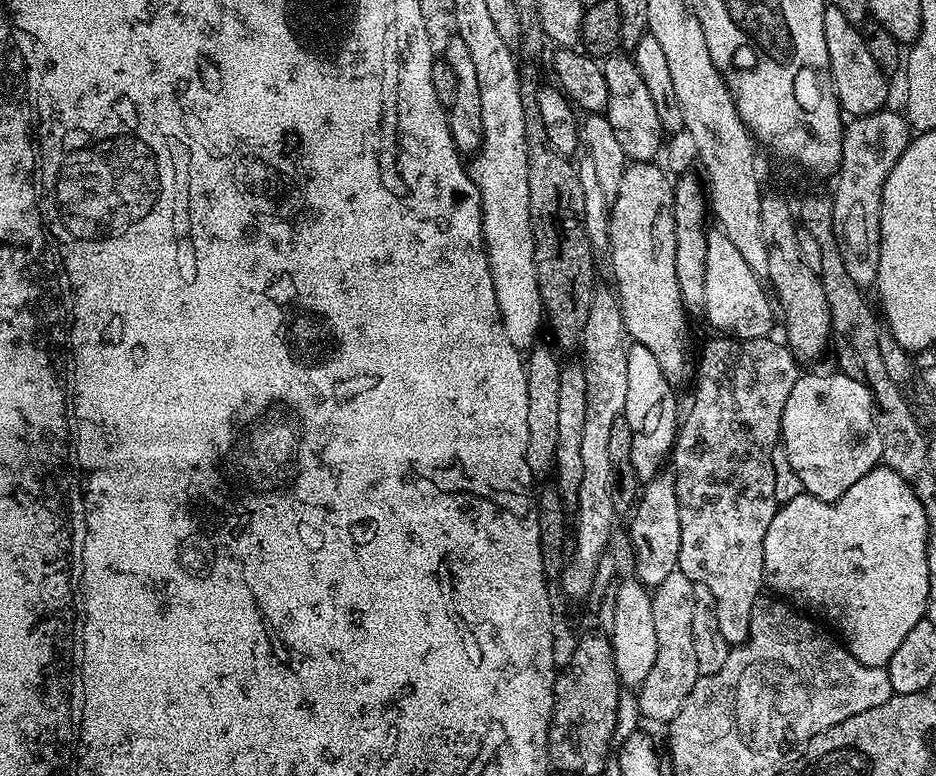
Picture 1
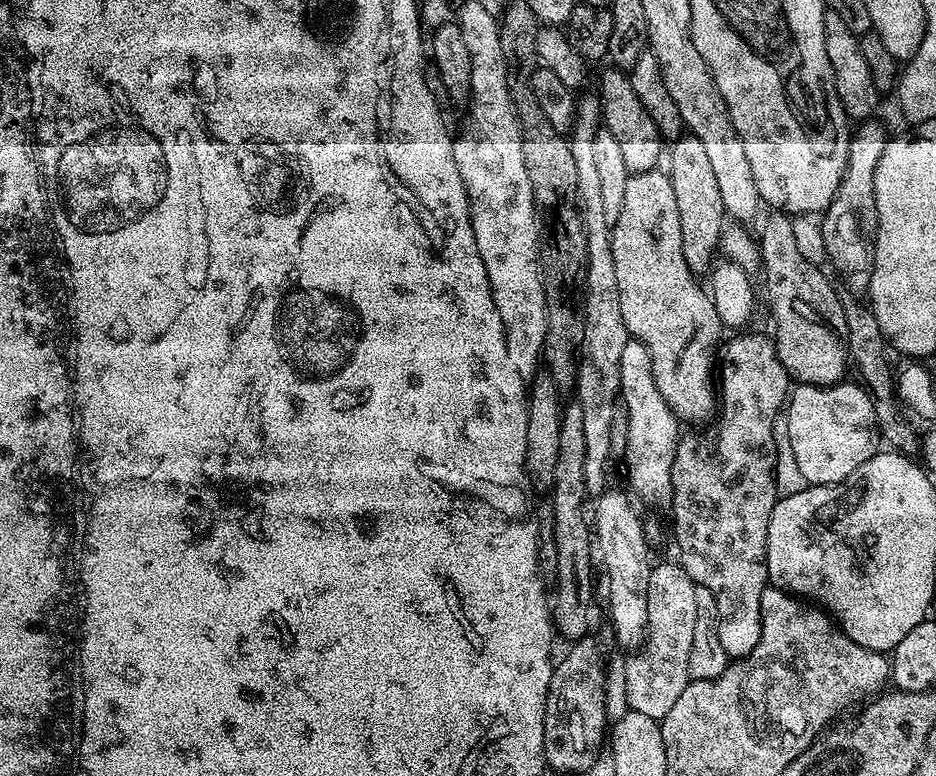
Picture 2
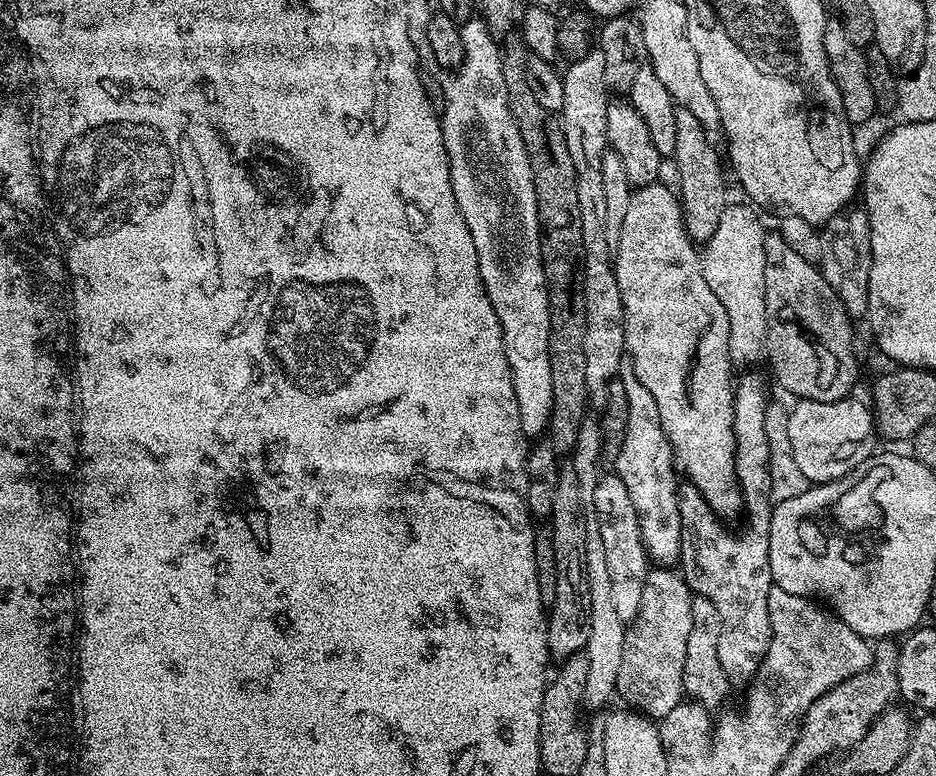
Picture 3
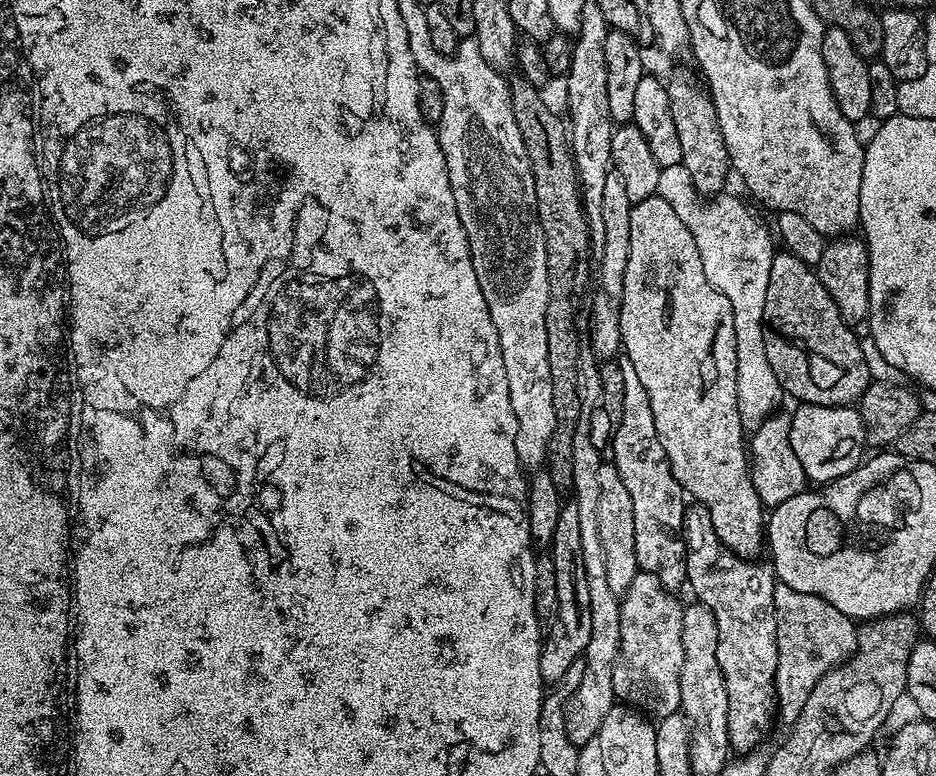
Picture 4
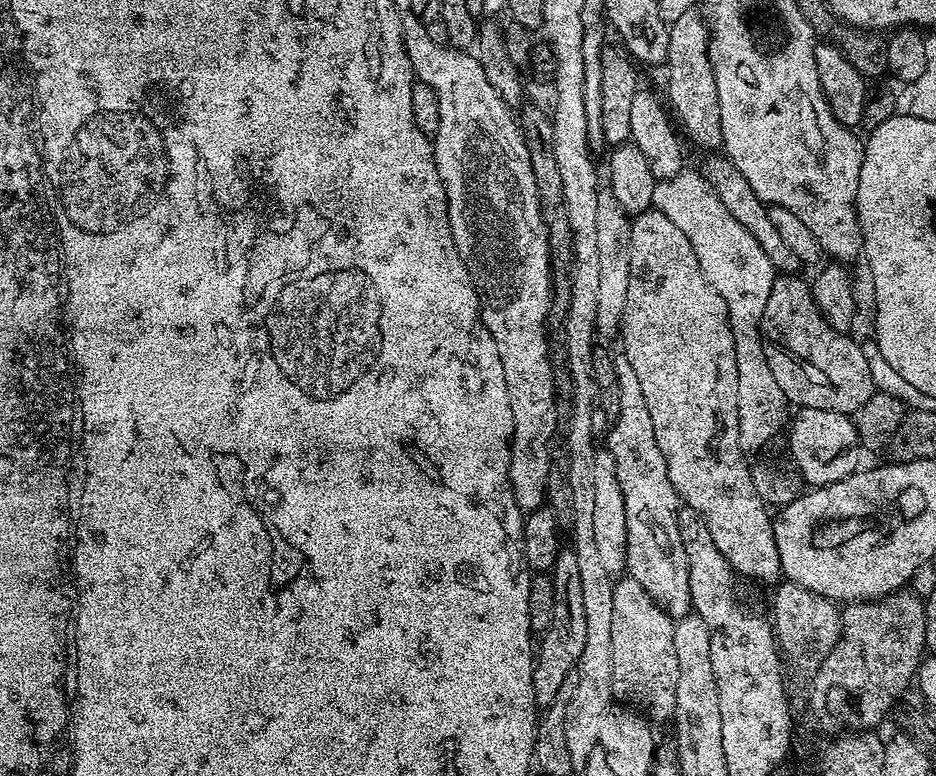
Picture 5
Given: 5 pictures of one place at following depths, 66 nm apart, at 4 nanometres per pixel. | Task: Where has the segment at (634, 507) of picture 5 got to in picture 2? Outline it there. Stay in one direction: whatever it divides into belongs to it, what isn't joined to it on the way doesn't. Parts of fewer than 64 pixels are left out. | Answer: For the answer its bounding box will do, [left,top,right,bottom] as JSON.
[620,338,682,508]

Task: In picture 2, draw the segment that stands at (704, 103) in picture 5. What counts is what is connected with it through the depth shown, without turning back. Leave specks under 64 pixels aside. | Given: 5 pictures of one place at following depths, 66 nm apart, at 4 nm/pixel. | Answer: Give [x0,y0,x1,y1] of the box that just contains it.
[668,134,726,274]

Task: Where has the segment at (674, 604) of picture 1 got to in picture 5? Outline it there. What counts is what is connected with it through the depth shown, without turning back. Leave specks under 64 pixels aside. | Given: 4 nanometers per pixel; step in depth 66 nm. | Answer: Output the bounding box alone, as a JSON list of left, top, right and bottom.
[611,574,678,721]

